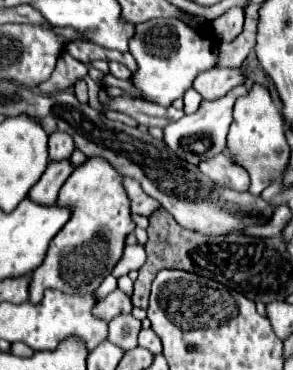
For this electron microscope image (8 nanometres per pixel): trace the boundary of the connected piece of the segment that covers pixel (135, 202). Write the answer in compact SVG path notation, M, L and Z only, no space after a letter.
M124 178L124 190L130 198L130 210L132 214L140 214L140 216L150 216L156 208L158 208L158 202L154 198L150 198L136 180L132 178Z

